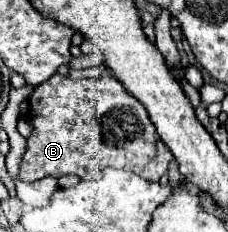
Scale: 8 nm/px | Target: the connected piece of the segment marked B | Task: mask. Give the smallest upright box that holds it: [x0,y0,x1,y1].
[21,75,173,181]

